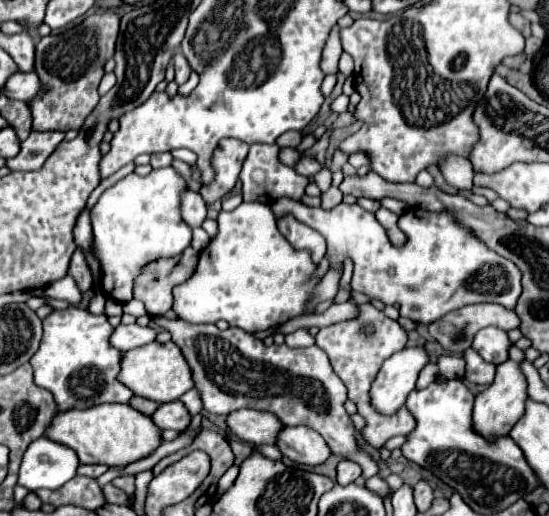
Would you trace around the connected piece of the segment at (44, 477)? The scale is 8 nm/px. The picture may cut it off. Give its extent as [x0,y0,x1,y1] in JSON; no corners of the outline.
[18,436,80,492]

